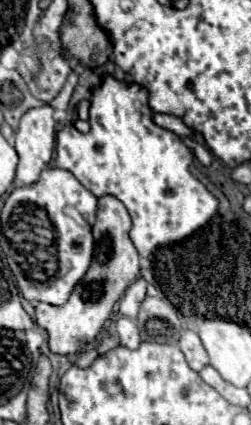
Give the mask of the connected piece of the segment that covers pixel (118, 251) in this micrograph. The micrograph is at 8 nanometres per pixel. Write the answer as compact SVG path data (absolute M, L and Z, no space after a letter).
M114 196L98 198L98 218L92 228L94 232L94 260L84 274L84 278L74 286L72 296L62 306L52 306L44 302L36 302L36 324L48 332L50 350L56 354L74 354L82 350L88 342L92 342L102 330L104 322L110 318L114 304L120 300L124 290L138 278L138 252L128 236L130 232L130 216L124 204Z

